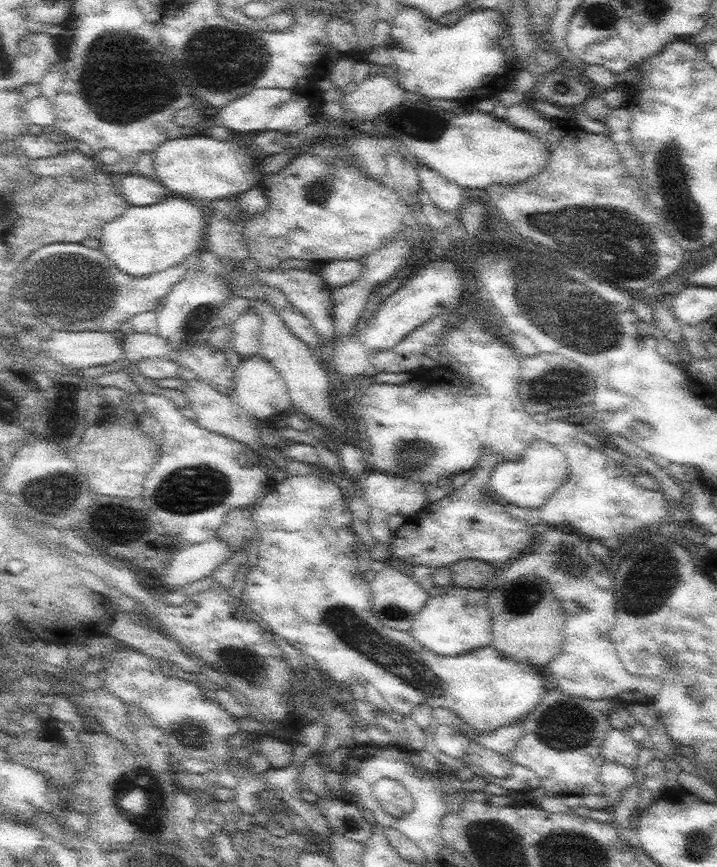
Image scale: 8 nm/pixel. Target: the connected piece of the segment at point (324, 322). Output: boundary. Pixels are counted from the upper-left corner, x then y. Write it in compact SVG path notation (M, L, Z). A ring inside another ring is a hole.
M288 268L277 274L275 285L284 292L290 304L306 316L322 342L333 342L335 339L334 320L332 319L332 289L318 270Z

